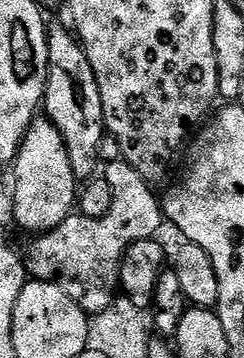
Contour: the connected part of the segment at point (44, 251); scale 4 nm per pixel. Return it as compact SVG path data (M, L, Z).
M120 158L108 163L105 178L113 190L113 206L109 208L109 214L105 214L105 218L79 216L76 219L75 232L56 230L36 235L32 239L35 241L25 251L28 273L41 282L53 282L53 286L61 286L61 290L65 290L65 294L69 294L69 298L73 298L73 302L77 302L77 306L81 306L81 310L88 314L104 312L114 304L120 291L119 267L123 255L127 253L129 246L133 246L133 242L158 237L159 227L165 224L163 205L156 189L145 178L141 178L141 174L137 174L137 170L133 170L133 166L129 166L126 160Z

